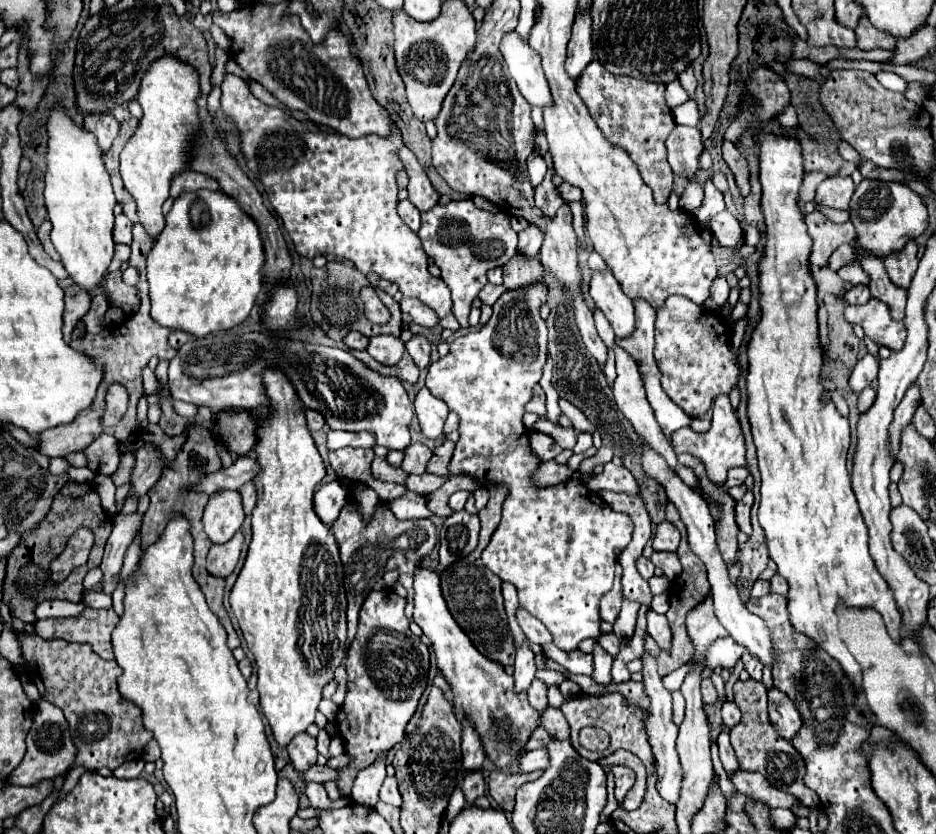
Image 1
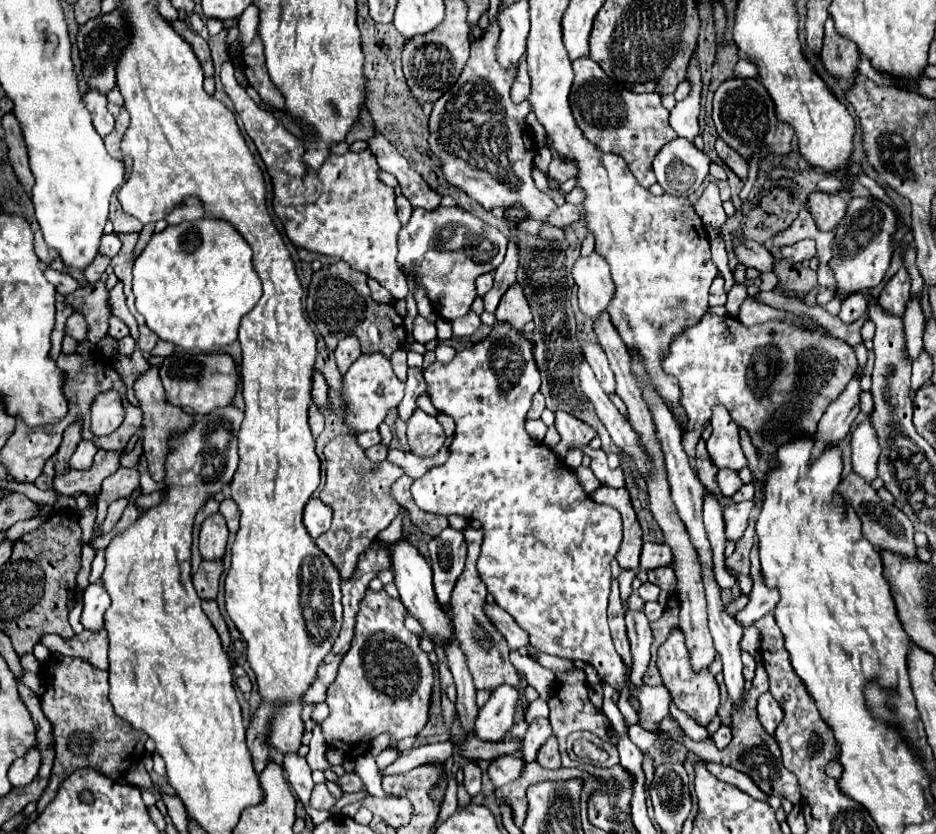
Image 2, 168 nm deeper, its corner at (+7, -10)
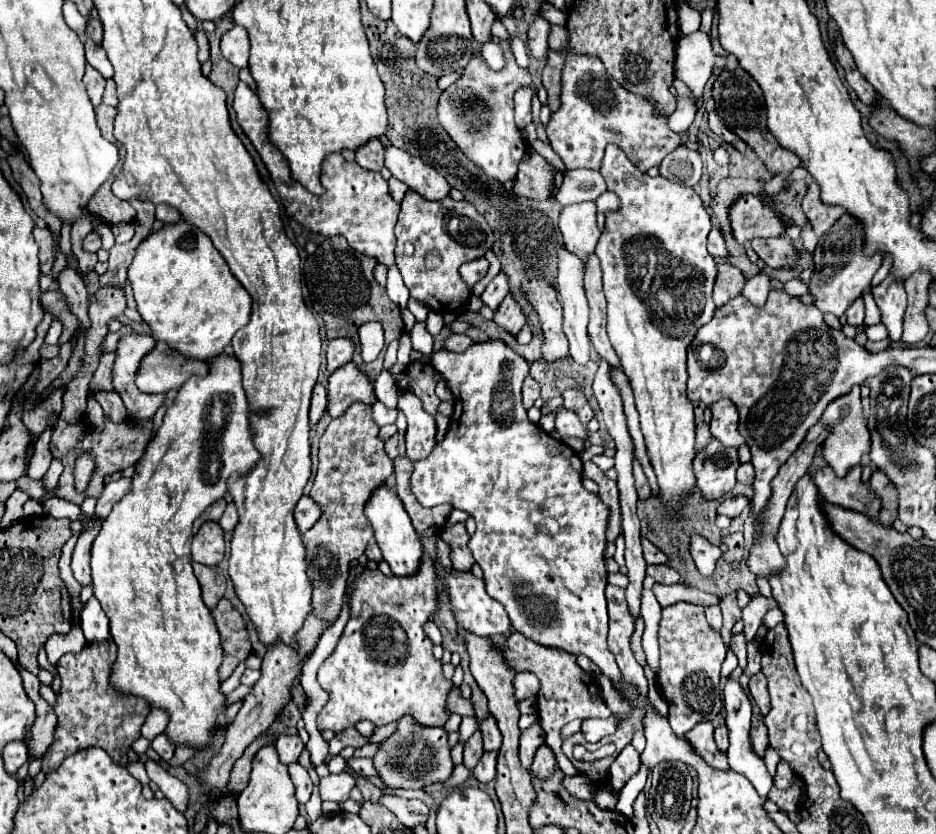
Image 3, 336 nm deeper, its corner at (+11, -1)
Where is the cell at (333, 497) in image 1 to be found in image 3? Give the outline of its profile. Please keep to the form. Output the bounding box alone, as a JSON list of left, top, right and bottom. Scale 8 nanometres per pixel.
[295,495,321,533]

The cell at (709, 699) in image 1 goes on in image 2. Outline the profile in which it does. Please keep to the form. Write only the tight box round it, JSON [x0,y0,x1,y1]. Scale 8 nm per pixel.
[656,628,719,726]

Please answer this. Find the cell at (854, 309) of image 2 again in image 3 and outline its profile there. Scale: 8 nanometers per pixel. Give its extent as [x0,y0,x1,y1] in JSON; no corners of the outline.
[845,297,865,325]

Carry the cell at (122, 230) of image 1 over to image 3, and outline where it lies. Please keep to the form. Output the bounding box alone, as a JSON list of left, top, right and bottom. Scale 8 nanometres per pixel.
[83,231,101,251]

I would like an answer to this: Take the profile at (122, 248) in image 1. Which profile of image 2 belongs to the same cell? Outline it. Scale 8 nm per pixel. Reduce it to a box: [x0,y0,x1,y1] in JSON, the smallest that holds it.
[85,256,109,284]

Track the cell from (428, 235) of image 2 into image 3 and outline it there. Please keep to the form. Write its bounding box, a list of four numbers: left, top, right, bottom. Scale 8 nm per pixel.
[395,191,497,313]

